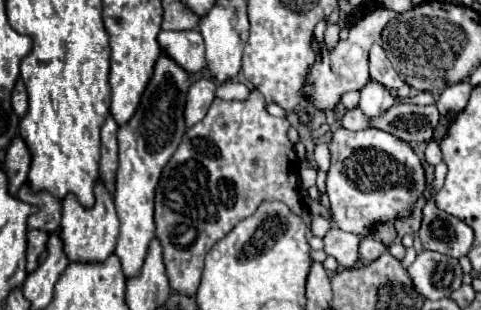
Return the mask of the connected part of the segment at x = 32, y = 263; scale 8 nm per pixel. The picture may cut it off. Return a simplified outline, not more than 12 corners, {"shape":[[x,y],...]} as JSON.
{"shape":[[28,231],[28,273],[36,269],[46,249],[48,233]]}

